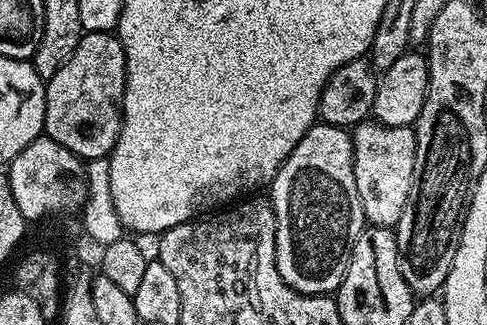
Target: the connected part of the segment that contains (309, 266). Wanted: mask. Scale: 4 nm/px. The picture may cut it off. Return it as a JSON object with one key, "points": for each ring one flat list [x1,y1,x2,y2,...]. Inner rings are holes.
{"points":[[315,123,303,135,303,139,299,139,291,155,287,155,287,159,273,176,272,189,271,200,277,220,275,247,279,275,283,275,286,283,300,293,316,297,336,294,347,275,351,251,359,235,367,227,363,203,355,187,352,136,342,126]]}

